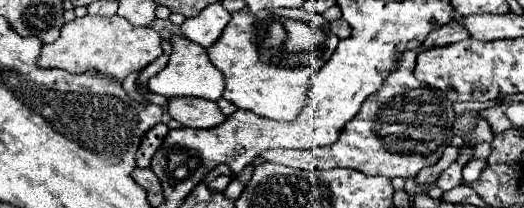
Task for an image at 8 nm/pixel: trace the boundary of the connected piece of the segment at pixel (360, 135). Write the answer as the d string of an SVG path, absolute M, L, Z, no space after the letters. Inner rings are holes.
M416 51L400 55L396 69L384 81L384 87L362 103L356 119L344 127L334 145L316 149L268 149L262 151L260 157L270 163L308 171L350 167L364 175L414 179L422 167L434 165L440 159L446 147L444 139L452 133L450 129L456 117L452 101L446 99L442 91L436 91L414 77L414 61Z

